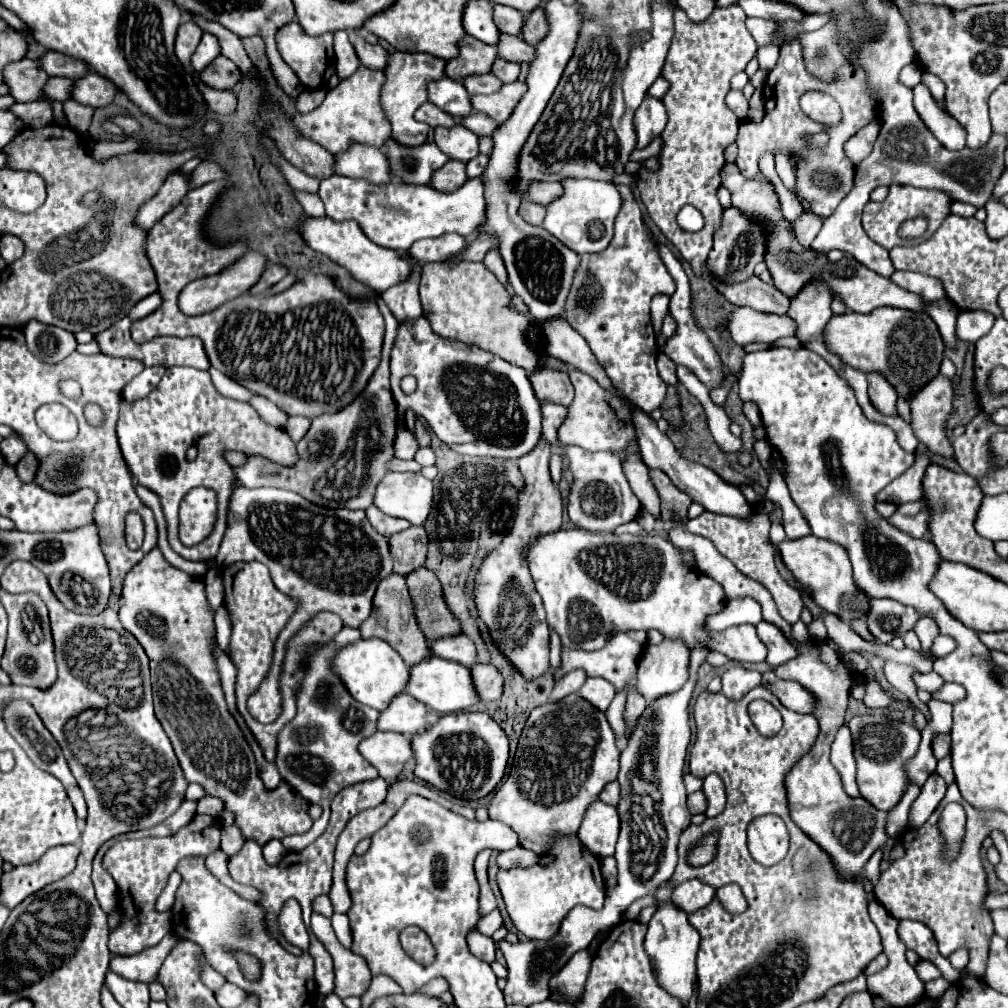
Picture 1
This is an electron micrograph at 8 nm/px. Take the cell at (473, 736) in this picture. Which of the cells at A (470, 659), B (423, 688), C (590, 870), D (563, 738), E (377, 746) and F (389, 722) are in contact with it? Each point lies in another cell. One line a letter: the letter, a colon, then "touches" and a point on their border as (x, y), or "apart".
A: apart
B: touches (458, 711)
C: apart
D: touches (497, 786)
E: touches (412, 748)
F: touches (422, 731)

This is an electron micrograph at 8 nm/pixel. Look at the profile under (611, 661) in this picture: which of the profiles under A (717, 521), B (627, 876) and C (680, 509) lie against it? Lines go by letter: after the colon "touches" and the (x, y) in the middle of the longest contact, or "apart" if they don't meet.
A: apart
B: touches (642, 713)
C: apart

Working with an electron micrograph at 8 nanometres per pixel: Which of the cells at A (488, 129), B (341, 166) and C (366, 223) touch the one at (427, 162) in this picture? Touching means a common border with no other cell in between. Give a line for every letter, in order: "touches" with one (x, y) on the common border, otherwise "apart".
A: apart
B: touches (387, 164)
C: touches (410, 184)

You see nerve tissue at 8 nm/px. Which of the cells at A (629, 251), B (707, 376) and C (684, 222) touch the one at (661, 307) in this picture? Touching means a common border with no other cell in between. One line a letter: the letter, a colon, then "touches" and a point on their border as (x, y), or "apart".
A: touches (650, 318)
B: touches (669, 304)
C: apart

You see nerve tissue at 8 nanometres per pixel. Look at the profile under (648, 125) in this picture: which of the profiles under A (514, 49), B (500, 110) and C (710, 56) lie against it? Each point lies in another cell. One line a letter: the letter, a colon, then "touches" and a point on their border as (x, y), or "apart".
A: apart
B: apart
C: touches (667, 115)

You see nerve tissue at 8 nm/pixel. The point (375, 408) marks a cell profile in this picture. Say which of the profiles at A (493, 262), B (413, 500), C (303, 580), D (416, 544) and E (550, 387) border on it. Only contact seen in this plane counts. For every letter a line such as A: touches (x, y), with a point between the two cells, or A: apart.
A: apart
B: touches (378, 486)
C: touches (300, 495)
D: apart
E: apart

